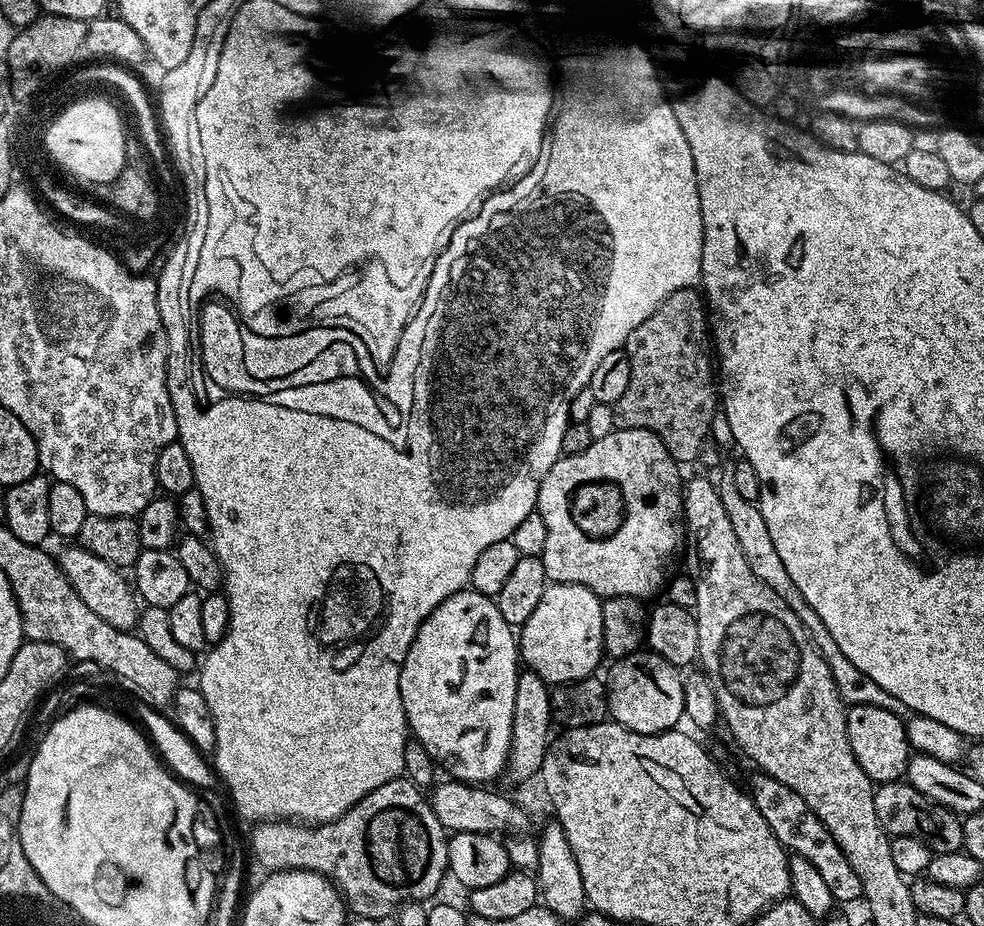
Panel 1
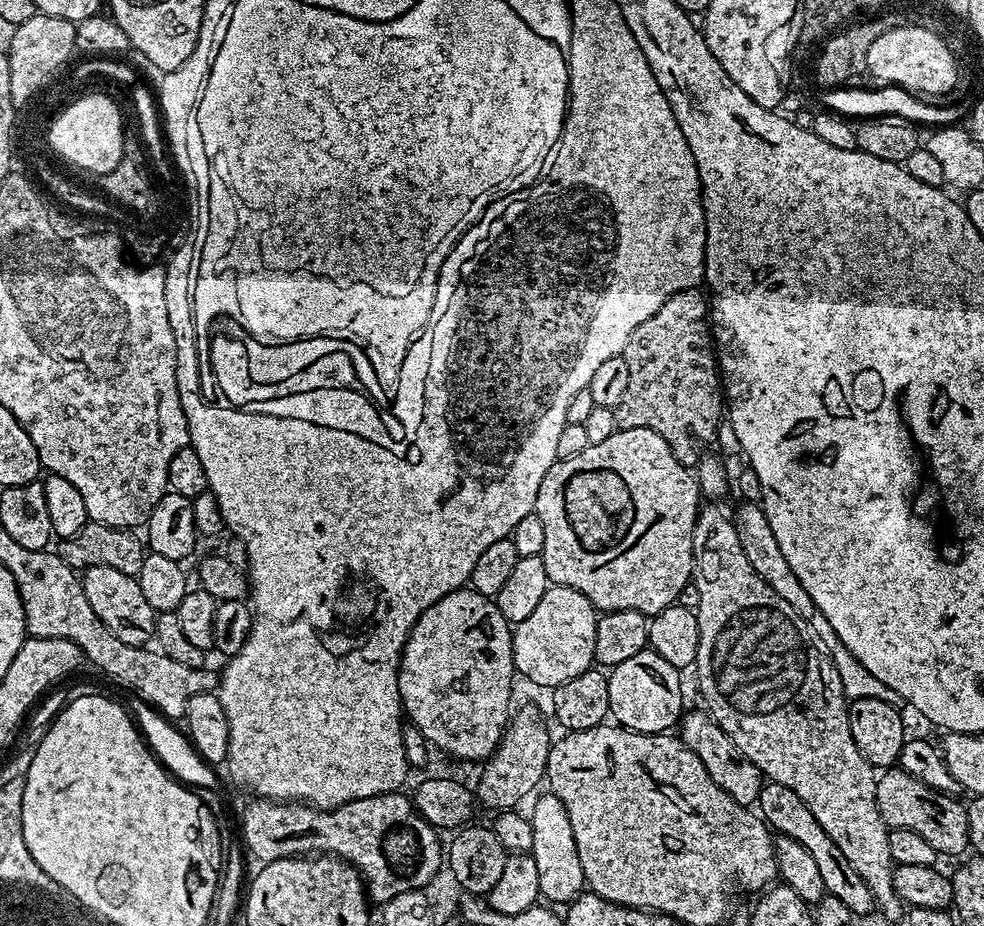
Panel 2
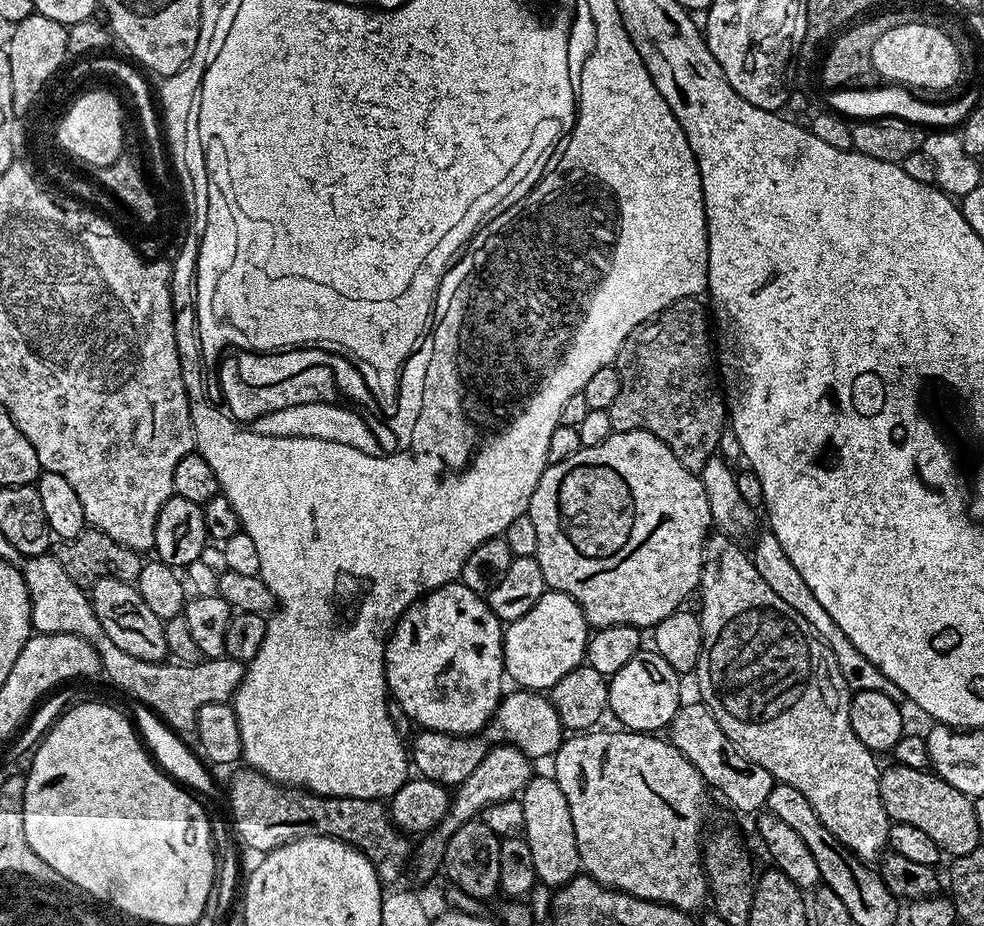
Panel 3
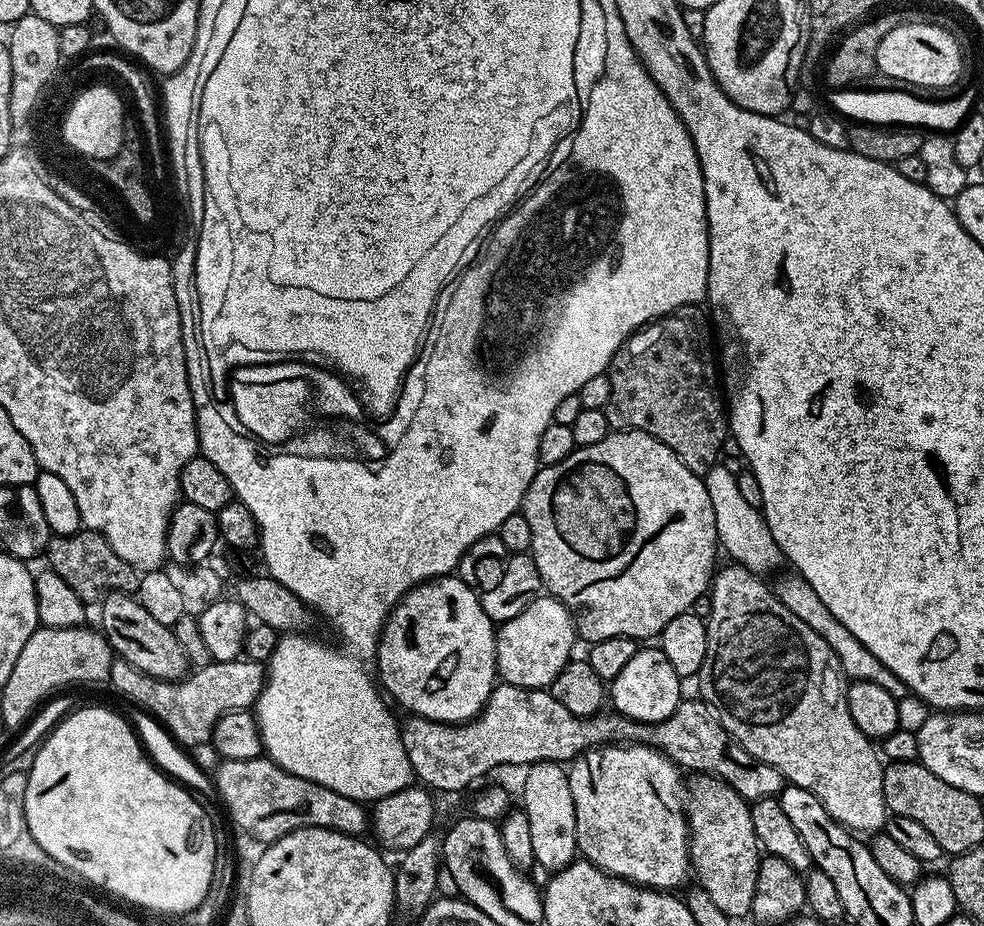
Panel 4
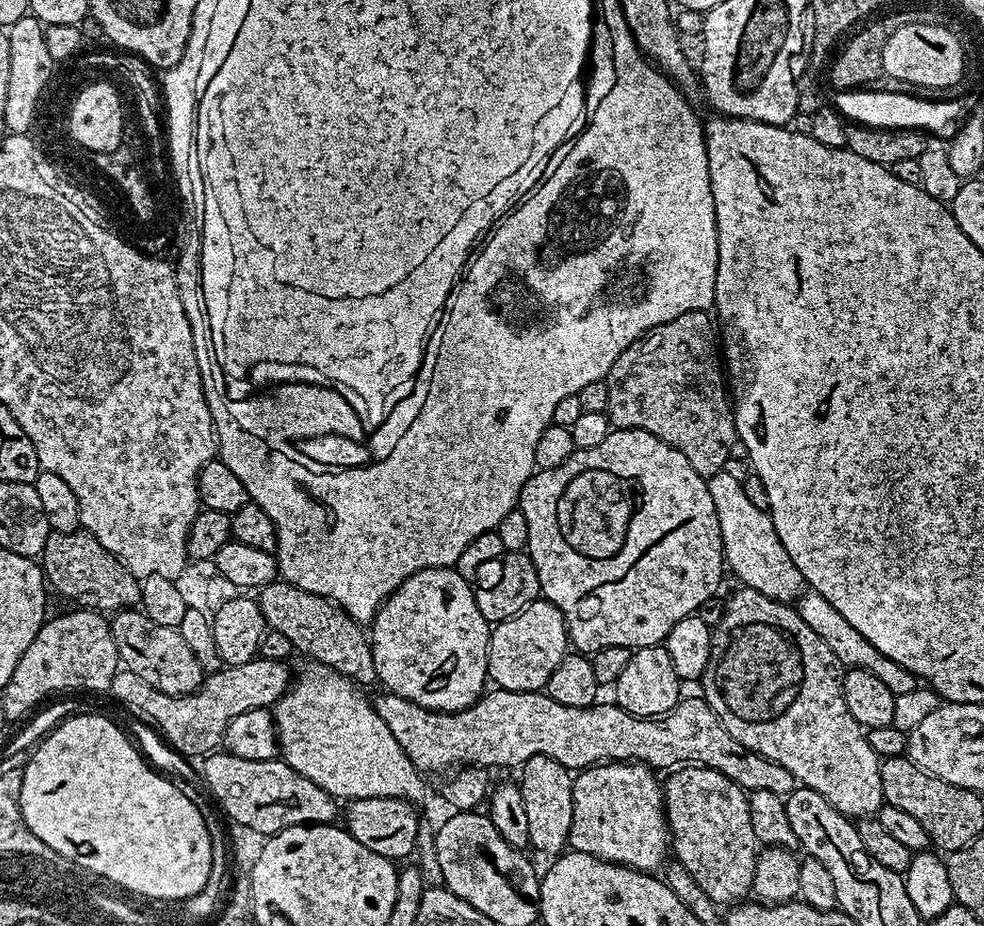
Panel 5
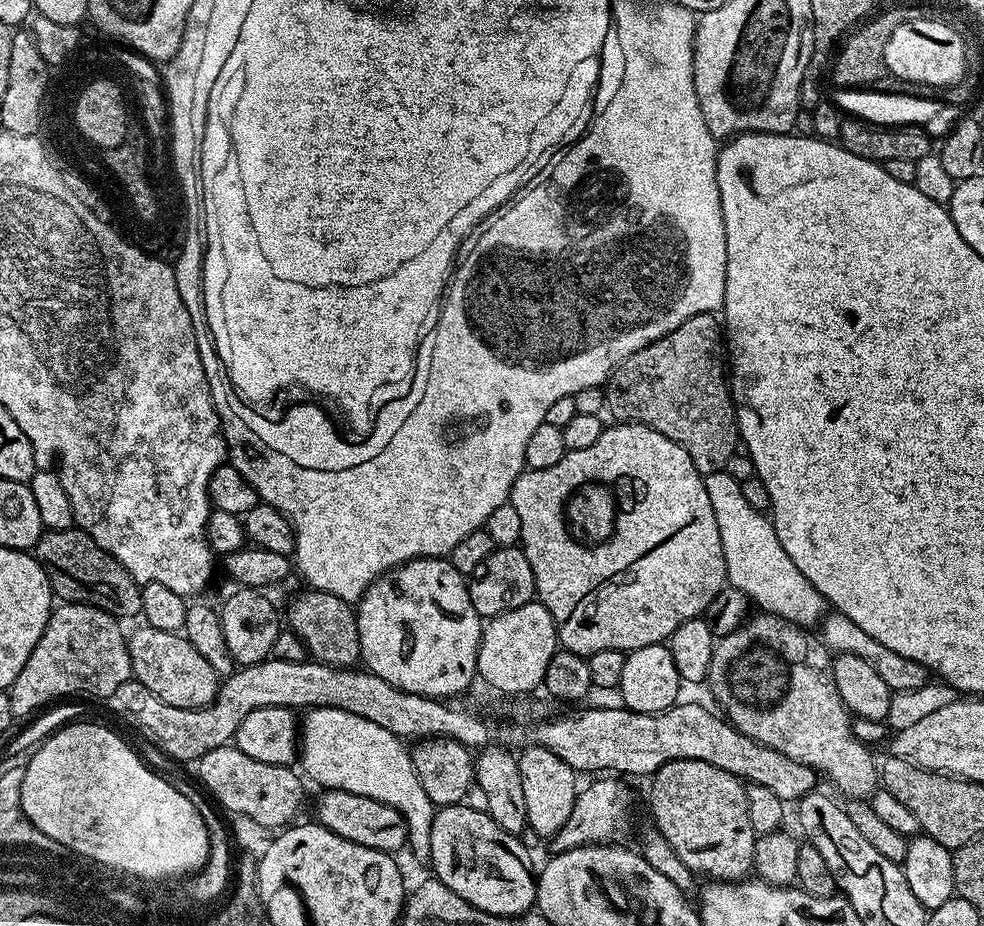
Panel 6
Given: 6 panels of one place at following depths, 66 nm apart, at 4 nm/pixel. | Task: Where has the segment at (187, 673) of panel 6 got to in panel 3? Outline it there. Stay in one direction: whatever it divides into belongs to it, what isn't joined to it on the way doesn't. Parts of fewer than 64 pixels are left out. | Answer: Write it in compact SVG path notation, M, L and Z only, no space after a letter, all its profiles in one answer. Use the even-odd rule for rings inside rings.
M112 577L99 579L90 589L90 599L95 616L114 646L121 647L126 654L131 654L140 661L162 662L167 659L169 651L164 622L149 609L135 585Z

